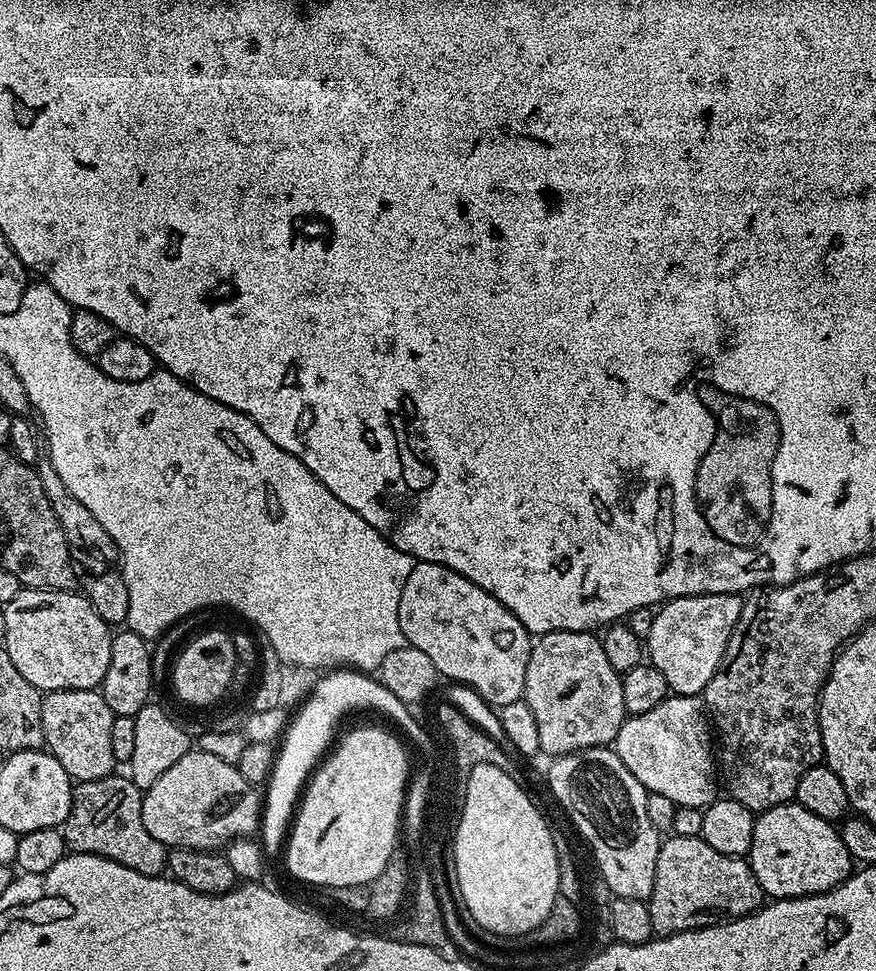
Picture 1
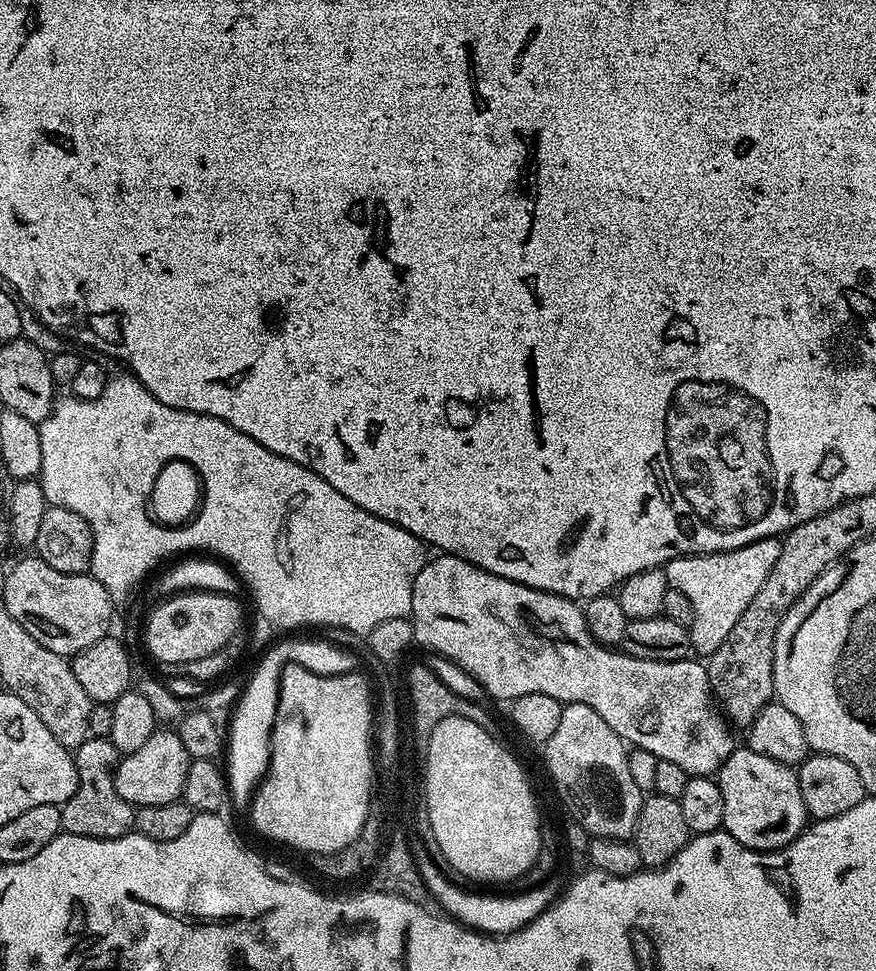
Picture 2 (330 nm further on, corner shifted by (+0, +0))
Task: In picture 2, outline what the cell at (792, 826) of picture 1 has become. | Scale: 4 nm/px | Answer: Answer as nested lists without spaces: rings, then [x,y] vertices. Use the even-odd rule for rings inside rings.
[[[746,746],[733,747],[718,773],[722,790],[723,831],[742,842],[742,846],[759,852],[773,852],[794,842],[810,820],[802,802],[796,773],[795,767],[774,762],[774,758],[766,758],[766,754],[758,754]]]

